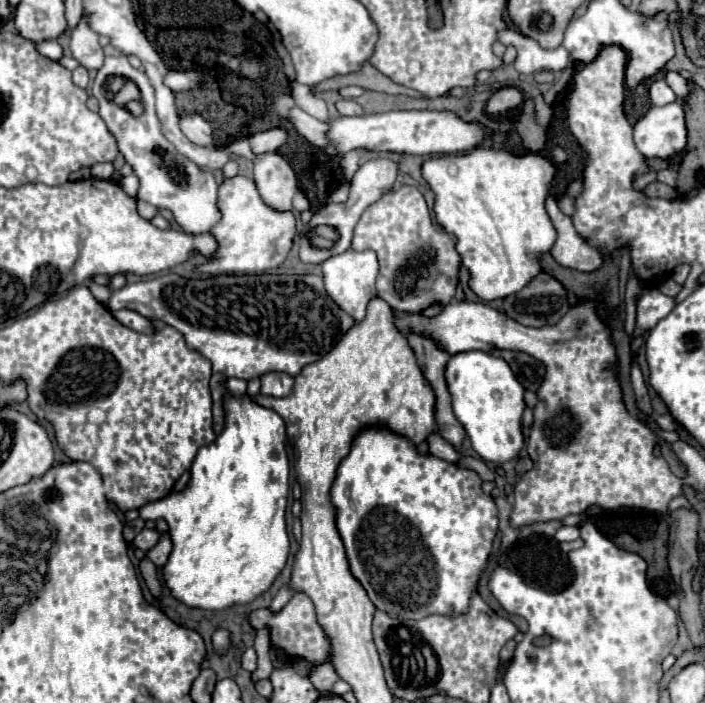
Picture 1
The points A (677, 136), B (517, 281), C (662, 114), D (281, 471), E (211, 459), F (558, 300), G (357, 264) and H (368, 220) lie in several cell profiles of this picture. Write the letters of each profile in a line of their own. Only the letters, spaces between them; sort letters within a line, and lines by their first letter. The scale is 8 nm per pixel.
A C
B
D E
F
G
H

